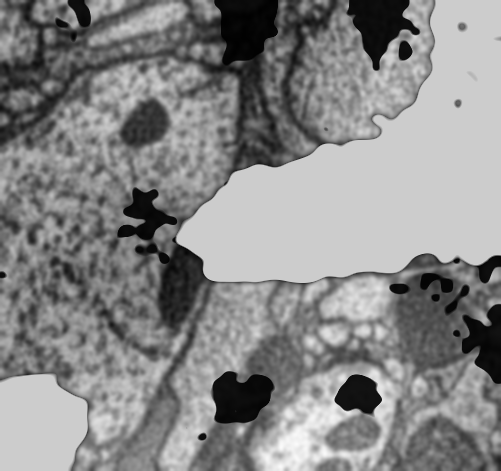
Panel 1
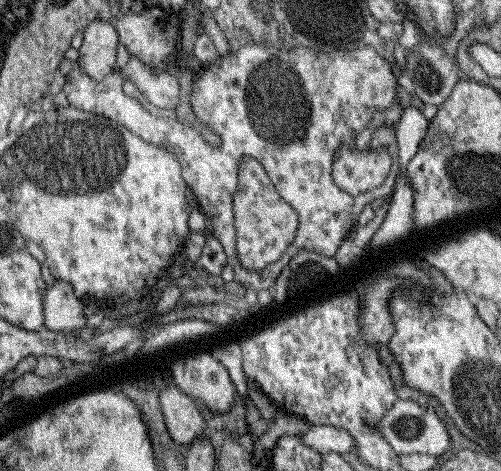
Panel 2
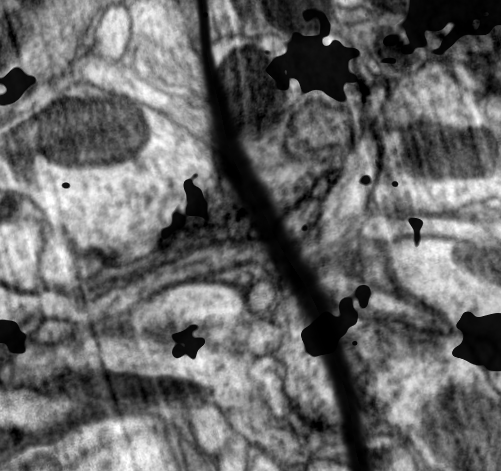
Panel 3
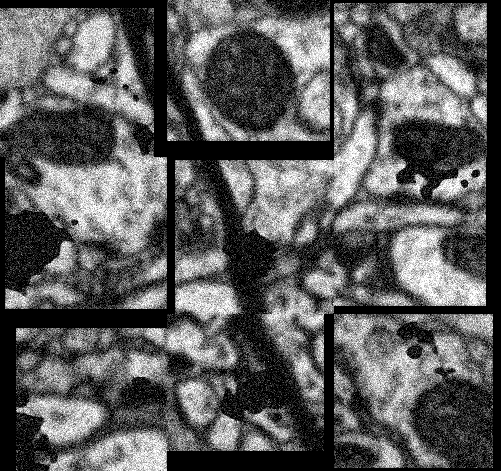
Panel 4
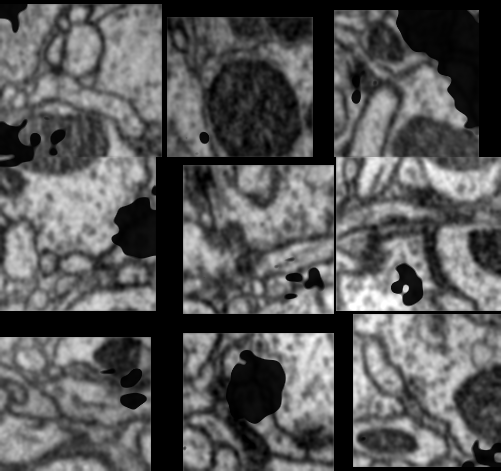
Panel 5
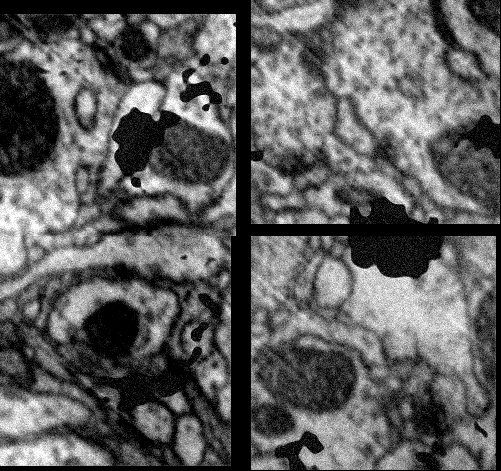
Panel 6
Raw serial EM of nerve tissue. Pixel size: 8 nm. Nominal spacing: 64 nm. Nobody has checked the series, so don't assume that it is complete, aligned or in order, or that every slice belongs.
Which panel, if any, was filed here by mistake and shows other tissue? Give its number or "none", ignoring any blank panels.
1

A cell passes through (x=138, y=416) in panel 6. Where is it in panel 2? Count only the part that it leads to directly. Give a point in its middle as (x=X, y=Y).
(x=185, y=421)

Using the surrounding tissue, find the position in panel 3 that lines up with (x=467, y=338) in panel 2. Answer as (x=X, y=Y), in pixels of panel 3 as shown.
(x=456, y=377)

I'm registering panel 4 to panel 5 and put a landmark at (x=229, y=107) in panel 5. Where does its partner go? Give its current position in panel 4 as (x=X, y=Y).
(x=226, y=82)

